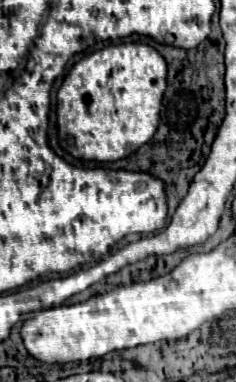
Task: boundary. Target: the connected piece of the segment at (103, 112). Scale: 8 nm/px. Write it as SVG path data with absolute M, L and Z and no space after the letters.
M140 42L116 44L82 58L58 90L60 146L74 158L114 162L146 144L160 122L168 64L162 54Z

